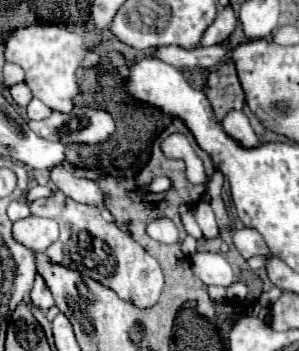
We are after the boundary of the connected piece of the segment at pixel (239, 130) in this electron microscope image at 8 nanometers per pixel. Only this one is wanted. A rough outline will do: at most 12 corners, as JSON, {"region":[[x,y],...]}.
{"region":[[229,111],[221,125],[247,149],[259,145],[243,111]]}

